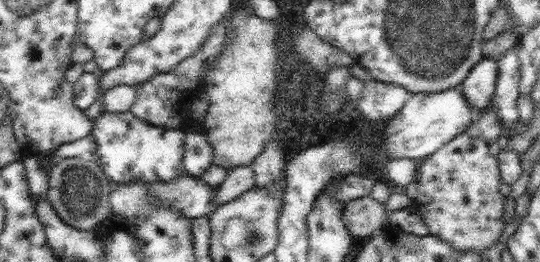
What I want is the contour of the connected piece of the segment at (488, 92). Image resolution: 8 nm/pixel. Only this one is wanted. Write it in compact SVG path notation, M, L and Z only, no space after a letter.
M483 57L461 83L462 93L477 114L493 101L498 77L498 59Z

